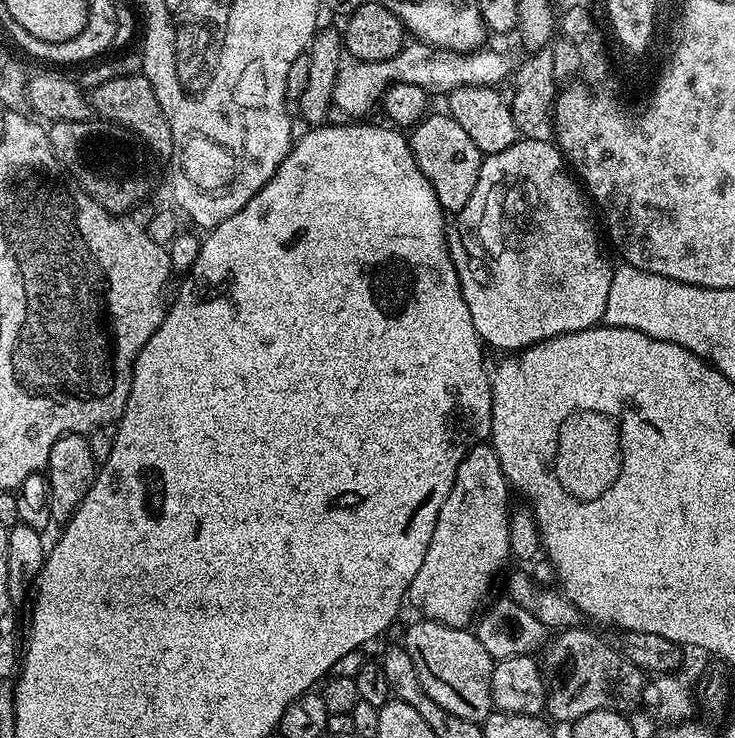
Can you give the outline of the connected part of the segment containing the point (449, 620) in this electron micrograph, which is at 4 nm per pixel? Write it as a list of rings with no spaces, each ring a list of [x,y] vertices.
[[[491,443],[473,444],[466,458],[462,458],[458,474],[454,474],[454,486],[450,486],[450,494],[446,494],[442,510],[438,510],[438,522],[434,522],[434,534],[430,538],[426,558],[422,558],[422,566],[418,566],[418,574],[414,574],[412,579],[411,595],[416,595],[416,600],[424,611],[421,613],[427,619],[437,620],[440,624],[455,628],[468,628],[485,607],[484,595],[491,590],[496,575],[504,568],[504,563],[510,560],[508,492],[510,493],[510,485],[502,474],[498,454]]]

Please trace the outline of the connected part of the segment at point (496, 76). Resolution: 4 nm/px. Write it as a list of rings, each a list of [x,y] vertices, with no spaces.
[[[423,42],[405,43],[404,48],[394,58],[382,62],[348,62],[343,65],[334,82],[333,103],[337,109],[345,112],[348,118],[364,118],[372,107],[379,105],[384,91],[392,84],[410,82],[410,86],[422,86],[429,94],[449,94],[458,87],[500,86],[510,76],[508,60],[500,52],[477,50],[475,52],[451,52],[445,48],[435,48]]]

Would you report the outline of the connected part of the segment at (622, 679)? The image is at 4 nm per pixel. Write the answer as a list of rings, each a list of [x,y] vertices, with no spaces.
[[[584,626],[563,629],[553,635],[543,649],[542,668],[548,689],[546,712],[553,721],[575,722],[582,718],[582,714],[590,714],[590,710],[614,710],[628,714],[636,703],[641,703],[644,695],[645,673],[623,660],[607,639],[599,640],[586,629]]]

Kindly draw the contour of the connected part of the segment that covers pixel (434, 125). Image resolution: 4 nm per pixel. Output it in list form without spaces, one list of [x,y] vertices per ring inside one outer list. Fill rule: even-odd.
[[[443,111],[435,112],[425,116],[411,129],[410,143],[414,158],[418,162],[418,170],[422,170],[430,186],[434,186],[438,202],[445,213],[455,214],[464,209],[466,202],[470,202],[470,194],[474,194],[474,186],[478,186],[482,153],[452,116]]]

